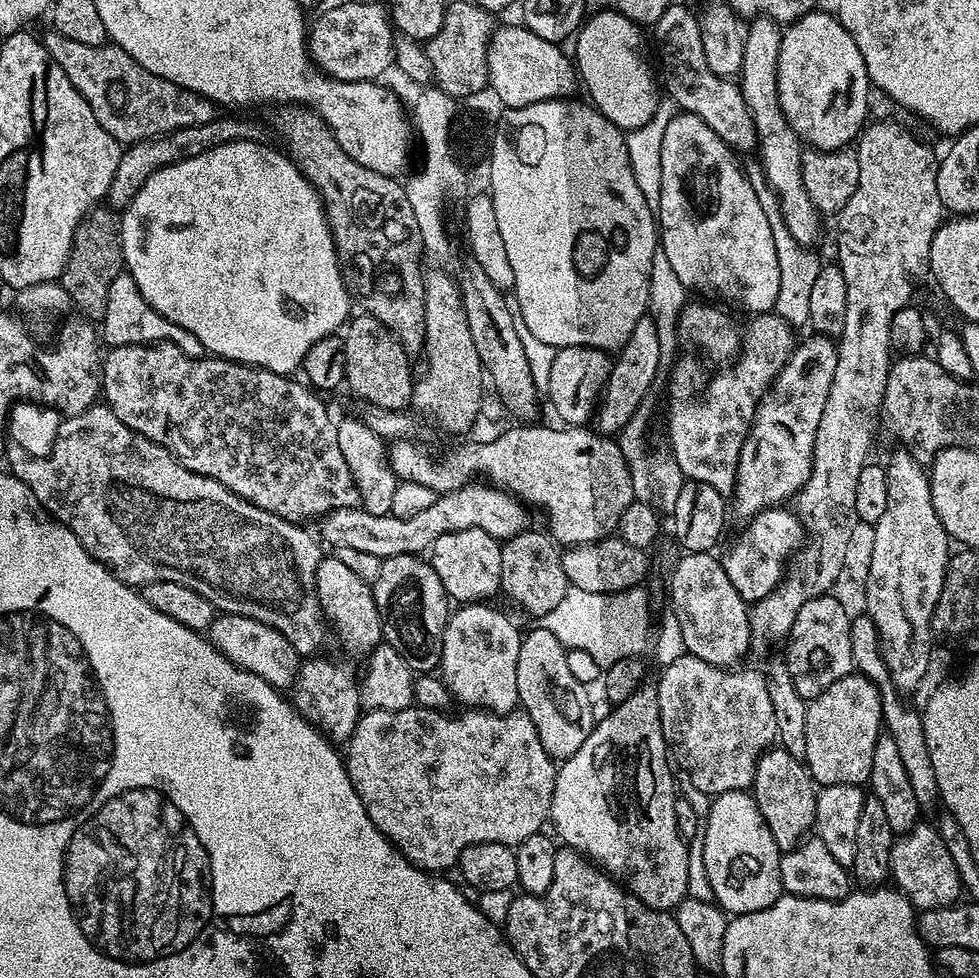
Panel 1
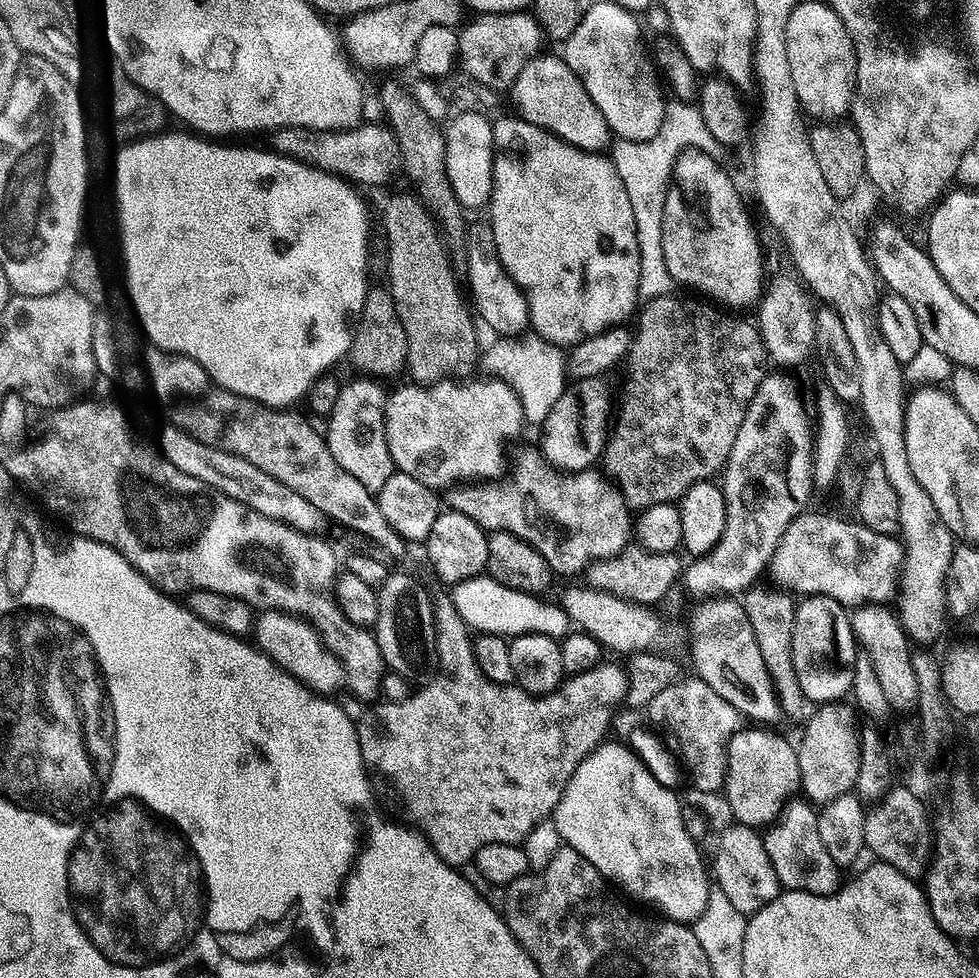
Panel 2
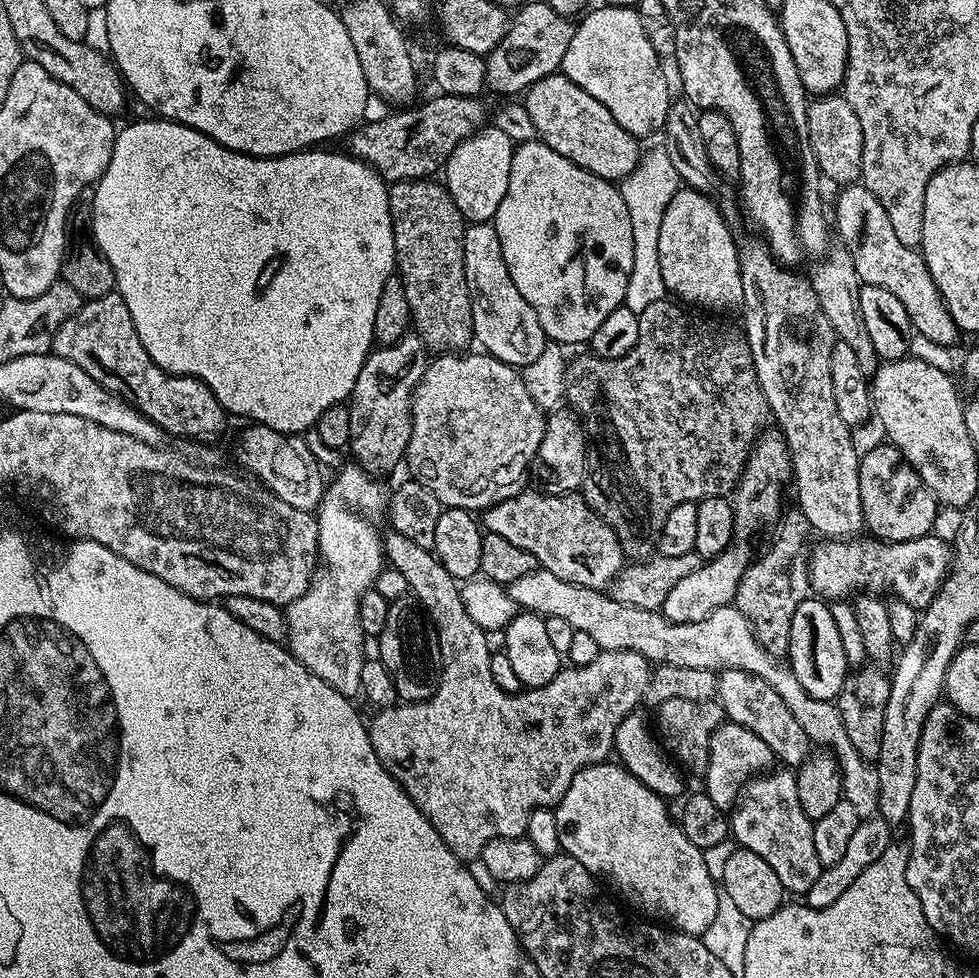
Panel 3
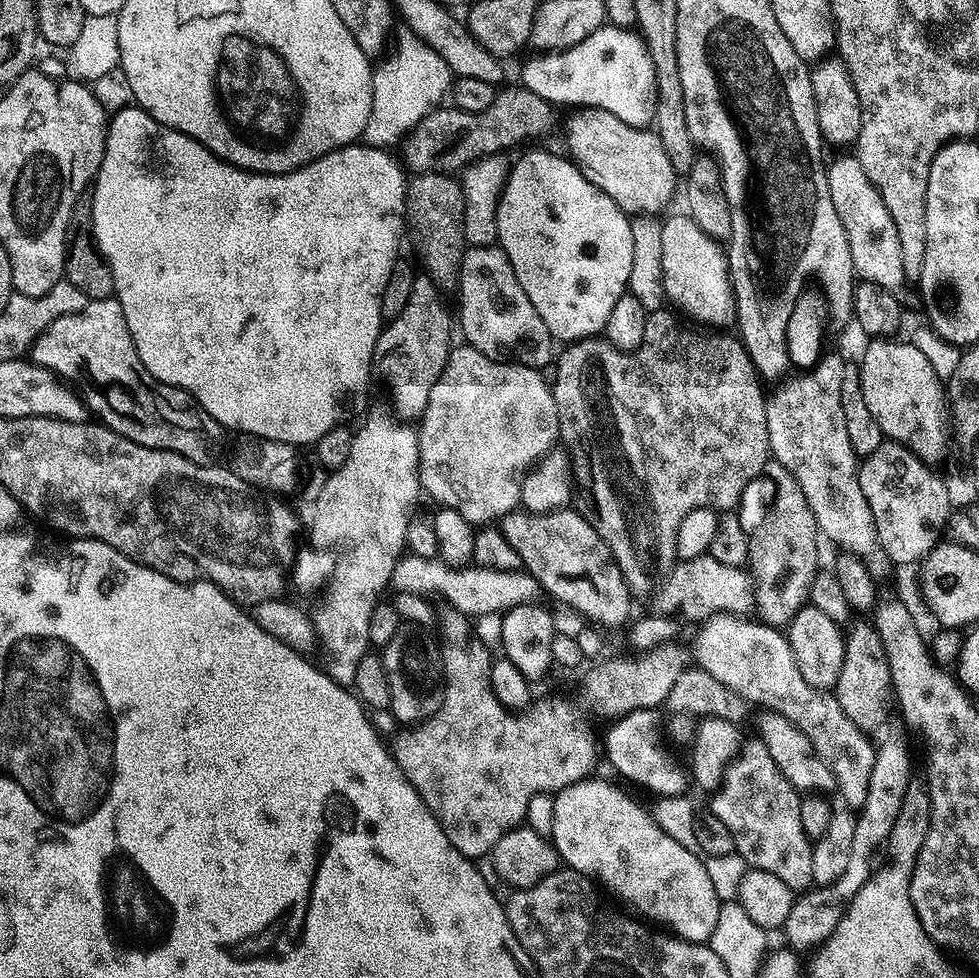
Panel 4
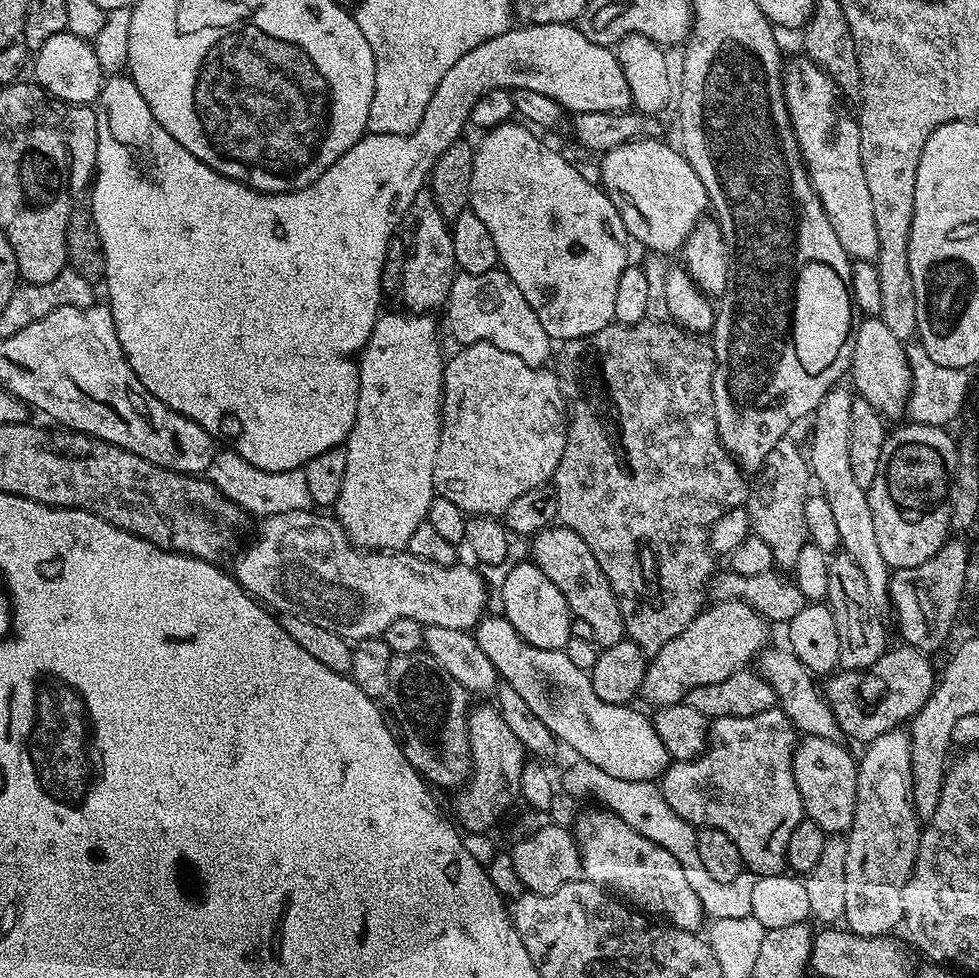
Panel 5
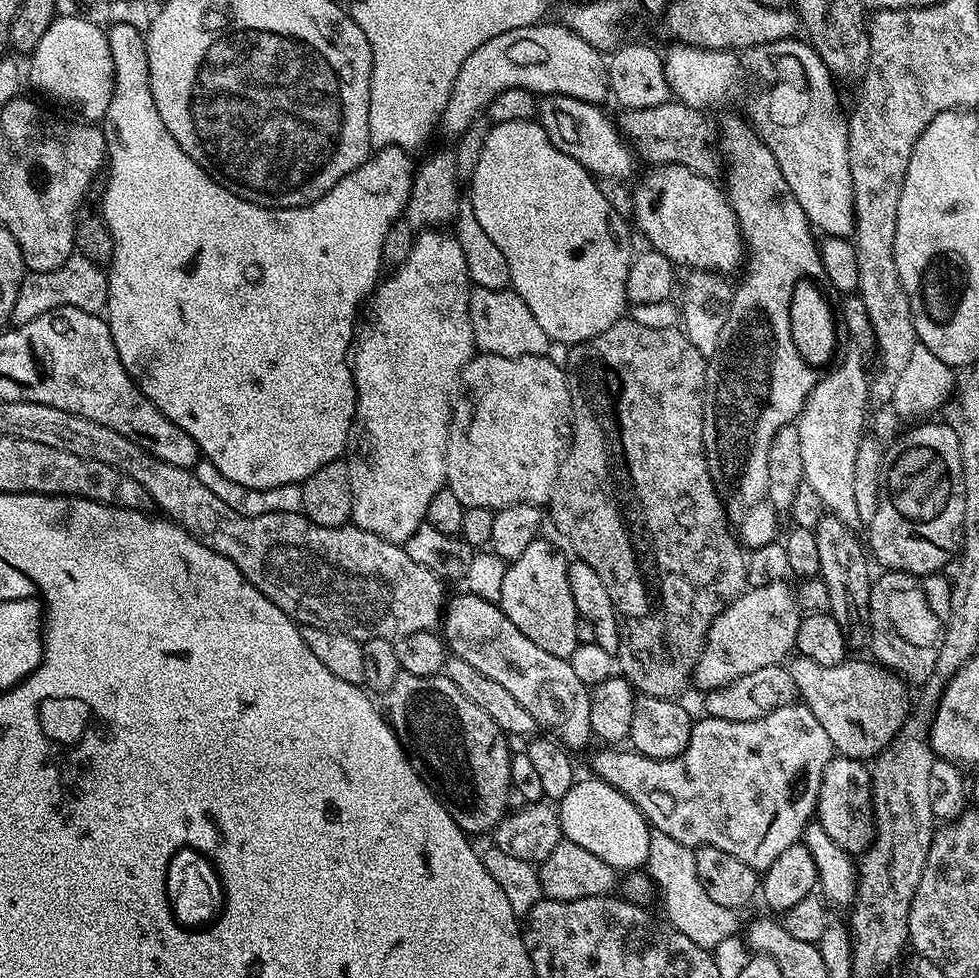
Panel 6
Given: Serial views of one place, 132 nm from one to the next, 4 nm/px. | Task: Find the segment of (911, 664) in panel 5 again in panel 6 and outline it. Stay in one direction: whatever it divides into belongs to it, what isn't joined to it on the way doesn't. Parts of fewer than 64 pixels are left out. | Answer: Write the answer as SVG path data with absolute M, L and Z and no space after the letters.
M797 655L787 663L786 667L794 681L797 695L814 714L814 718L825 728L833 749L839 755L850 757L852 760L867 761L879 755L903 727L910 712L906 700L907 685L896 673L888 671L873 661L852 659L847 659L836 666L823 666L811 661L810 658Z

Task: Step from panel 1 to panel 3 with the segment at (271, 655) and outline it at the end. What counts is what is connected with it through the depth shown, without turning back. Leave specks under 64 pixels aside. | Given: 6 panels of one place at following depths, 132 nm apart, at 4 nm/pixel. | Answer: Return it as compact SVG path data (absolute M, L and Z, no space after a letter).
M348 462L348 465L333 478L332 482L325 487L324 496L320 506L314 515L318 522L318 542L320 550L319 559L323 561L322 566L317 567L312 573L312 585L294 602L283 605L286 626L288 627L288 638L286 647L310 674L322 678L326 686L338 690L338 694L349 698L361 695L360 683L362 682L362 666L366 659L364 643L366 637L358 620L358 606L362 602L362 594L373 591L376 579L381 570L386 567L384 554L384 542L382 532L379 532L366 517L360 512L380 512L387 509L390 496L379 479L369 476L359 464Z

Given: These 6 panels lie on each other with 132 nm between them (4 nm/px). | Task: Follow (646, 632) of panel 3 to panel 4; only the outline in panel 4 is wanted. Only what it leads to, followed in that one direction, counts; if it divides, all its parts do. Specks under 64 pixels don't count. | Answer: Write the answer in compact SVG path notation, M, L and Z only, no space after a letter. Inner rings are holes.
M405 554L400 557L400 561L394 566L394 574L392 575L391 587L397 593L409 592L418 596L427 596L429 598L437 598L441 596L442 599L448 603L449 609L460 612L462 615L469 618L475 616L492 616L509 612L511 608L517 608L523 604L531 604L537 599L538 585L536 580L529 572L507 572L506 570L490 570L489 568L478 568L469 566L466 568L451 568L449 564L445 564L443 560L437 558L434 560L427 560L421 556L414 556ZM721 614L712 616L711 619L703 621L699 625L700 633L696 636L696 652L694 648L695 663L706 674L714 674L722 686L734 690L742 699L748 701L749 705L761 704L761 709L776 712L782 718L786 718L806 738L810 738L810 746L814 746L817 756L821 756L830 766L830 770L836 779L835 791L840 792L840 796L845 800L847 807L852 810L859 808L866 802L866 790L870 790L870 773L874 771L874 758L876 748L871 744L869 737L850 718L846 718L846 713L842 711L842 706L838 706L838 698L831 691L823 688L810 686L806 678L802 678L802 673L798 671L798 662L794 662L794 654L788 645L787 635L781 629L772 628L763 622L755 622L750 618L739 618Z

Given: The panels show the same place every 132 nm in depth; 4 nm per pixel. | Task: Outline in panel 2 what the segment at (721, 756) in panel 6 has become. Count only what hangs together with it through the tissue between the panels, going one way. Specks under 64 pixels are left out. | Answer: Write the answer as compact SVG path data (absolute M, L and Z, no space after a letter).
M796 798L785 804L776 823L763 833L766 854L770 854L770 866L774 866L774 874L781 885L789 892L809 892L815 896L829 896L840 891L842 869L830 858L822 838L818 835L817 809L807 799Z

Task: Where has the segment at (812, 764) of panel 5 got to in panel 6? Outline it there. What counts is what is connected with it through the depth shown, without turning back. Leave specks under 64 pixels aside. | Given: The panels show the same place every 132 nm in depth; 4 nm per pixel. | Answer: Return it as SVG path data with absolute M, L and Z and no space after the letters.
M833 755L832 761L820 778L820 788L816 792L815 819L846 850L849 854L863 854L872 844L874 821L872 818L872 774L869 765L862 760L852 760L850 757Z

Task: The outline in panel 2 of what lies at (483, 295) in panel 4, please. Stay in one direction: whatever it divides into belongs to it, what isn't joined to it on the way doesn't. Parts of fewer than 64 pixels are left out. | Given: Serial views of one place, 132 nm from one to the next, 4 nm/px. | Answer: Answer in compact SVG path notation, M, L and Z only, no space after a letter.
M469 223L466 247L468 250L466 288L470 293L475 315L481 321L484 319L496 331L494 333L497 337L515 337L523 333L530 324L528 303L524 291L516 285L514 278L510 278L510 274L506 274L506 266L502 266L502 258L498 258L498 246L494 246L494 230L491 223Z

